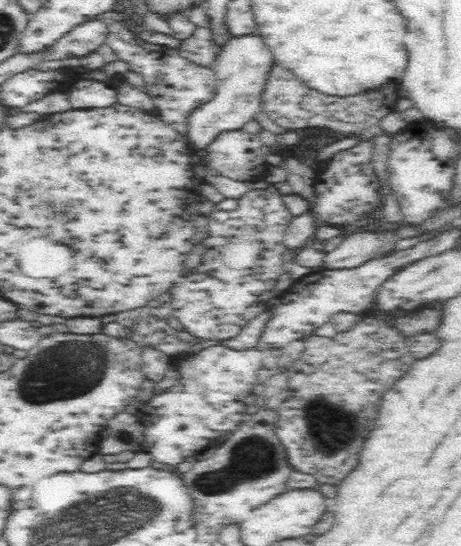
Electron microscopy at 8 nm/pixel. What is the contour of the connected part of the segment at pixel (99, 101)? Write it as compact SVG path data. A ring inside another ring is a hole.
M101 77L93 80L81 80L81 83L73 91L69 91L69 99L75 109L109 107L117 101L115 91L105 83L105 78ZM95 81L99 81L99 83L95 83Z

